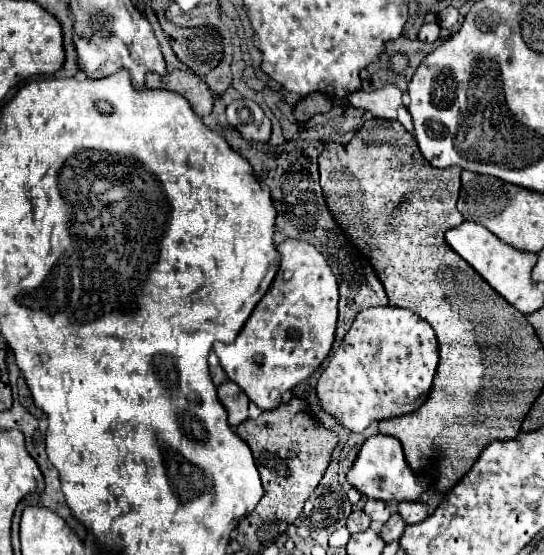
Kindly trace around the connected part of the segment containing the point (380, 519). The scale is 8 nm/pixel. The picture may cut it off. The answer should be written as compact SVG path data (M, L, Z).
M366 500L364 512L372 518L372 522L376 524L376 528L382 526L390 518L390 514L392 514L390 506L386 502L382 502L382 500Z

